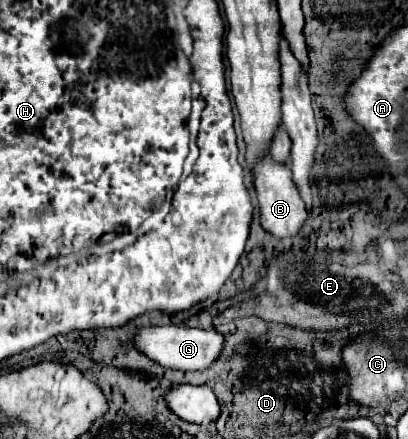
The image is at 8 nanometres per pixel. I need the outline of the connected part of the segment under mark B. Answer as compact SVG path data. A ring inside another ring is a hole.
M266 154L262 158L262 162L256 166L254 184L256 184L254 190L256 190L256 198L258 198L258 212L260 212L260 226L278 240L284 240L288 236L298 236L298 232L304 228L308 214L304 210L304 202L298 194L298 188L292 182L290 164L276 164Z

